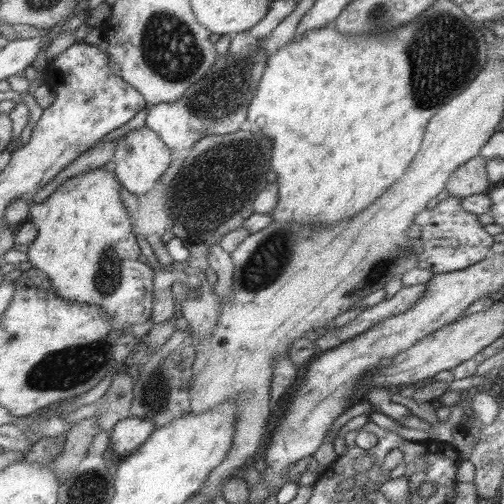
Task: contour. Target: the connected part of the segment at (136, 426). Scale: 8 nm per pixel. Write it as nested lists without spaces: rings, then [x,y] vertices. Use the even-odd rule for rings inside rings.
[[[127,417],[117,421],[110,431],[109,450],[115,454],[131,455],[154,430],[151,419]]]

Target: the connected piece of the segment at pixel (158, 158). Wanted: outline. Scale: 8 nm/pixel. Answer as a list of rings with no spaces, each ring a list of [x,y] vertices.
[[[145,125],[138,129],[126,131],[122,136],[116,139],[116,149],[112,161],[115,165],[113,174],[120,186],[125,191],[140,198],[153,188],[155,183],[161,179],[161,174],[167,170],[170,161],[170,149],[165,143]]]

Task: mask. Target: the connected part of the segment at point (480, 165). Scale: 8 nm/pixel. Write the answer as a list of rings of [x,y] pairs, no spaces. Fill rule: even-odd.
[[[473,156],[461,164],[445,186],[451,196],[463,199],[475,194],[488,192],[492,187],[485,172],[486,160],[481,156]]]

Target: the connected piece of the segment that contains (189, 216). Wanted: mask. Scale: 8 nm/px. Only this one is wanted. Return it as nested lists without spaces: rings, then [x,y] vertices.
[[[238,131],[219,134],[203,135],[191,146],[177,175],[167,185],[167,204],[173,219],[170,232],[181,239],[181,243],[189,252],[189,256],[181,262],[173,261],[172,268],[184,272],[190,270],[207,270],[207,251],[211,245],[218,244],[223,235],[240,228],[246,219],[253,214],[253,200],[268,183],[265,179],[271,170],[271,145],[269,140],[249,131]]]

